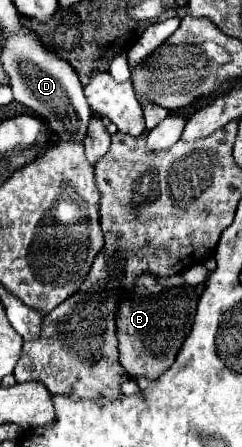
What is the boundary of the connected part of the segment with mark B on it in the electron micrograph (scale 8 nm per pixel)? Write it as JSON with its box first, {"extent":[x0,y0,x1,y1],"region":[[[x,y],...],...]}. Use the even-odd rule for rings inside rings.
{"extent":[119,275,197,379],"region":[[[141,275],[135,289],[119,305],[119,361],[125,371],[137,379],[159,379],[175,361],[187,339],[193,317],[197,311],[197,293],[185,283],[181,275],[167,279],[153,279],[153,275]]]}

